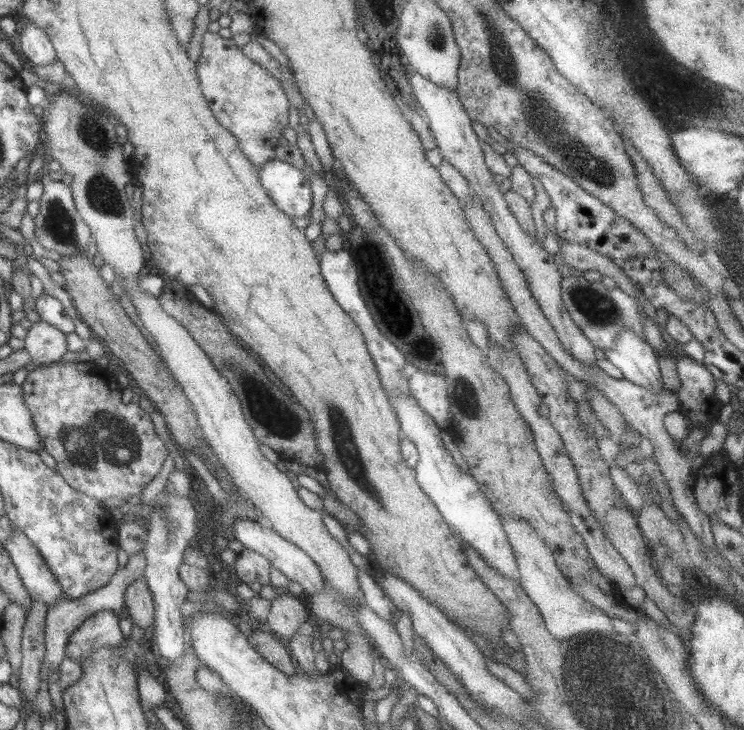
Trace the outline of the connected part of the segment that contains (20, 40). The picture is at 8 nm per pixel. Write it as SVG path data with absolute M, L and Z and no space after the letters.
M31 22L26 23L26 27L16 36L15 41L19 53L30 65L46 66L57 60L56 51L48 35Z

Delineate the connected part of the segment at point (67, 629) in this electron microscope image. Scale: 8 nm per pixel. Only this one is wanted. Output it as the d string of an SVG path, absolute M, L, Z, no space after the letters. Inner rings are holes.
M140 549L140 552L129 556L128 564L124 568L119 568L114 576L110 579L107 585L98 588L97 591L89 592L80 599L61 598L56 604L53 604L49 609L45 622L45 658L41 667L41 688L47 689L47 670L50 667L60 665L62 660L66 658L66 644L69 641L70 635L84 622L87 618L96 614L100 610L114 610L121 613L122 605L125 602L125 592L127 586L134 582L136 578L143 576L146 570L146 552Z

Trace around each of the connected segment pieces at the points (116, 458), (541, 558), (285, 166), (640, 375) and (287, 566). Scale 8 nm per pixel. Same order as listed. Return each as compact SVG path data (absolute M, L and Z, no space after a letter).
M94 361L44 365L30 371L21 384L24 402L32 413L32 423L36 425L43 449L55 458L62 478L74 490L99 501L108 498L123 501L128 496L141 495L144 486L162 470L169 454L155 432L151 417L139 404L122 403L123 385L124 381L117 375Z
M499 516L508 535L510 544L516 554L519 582L526 594L534 601L545 620L546 628L558 640L568 640L586 632L612 632L612 617L601 608L594 606L571 585L562 574L552 555L552 550L542 537L522 518Z
M275 158L259 167L259 177L275 205L291 219L311 214L313 190L302 169Z
M625 328L614 342L614 349L606 351L606 359L620 368L624 380L654 394L665 390L658 363L660 354L646 340L642 341L642 338Z
M252 519L236 520L233 524L233 531L236 540L239 540L245 548L255 550L258 554L262 554L264 558L268 558L268 562L274 568L277 568L285 574L289 580L297 582L306 593L313 595L320 589L325 587L325 580L322 576L320 568L316 565L307 553L304 553L296 544L282 538L272 527L265 528L258 521Z

